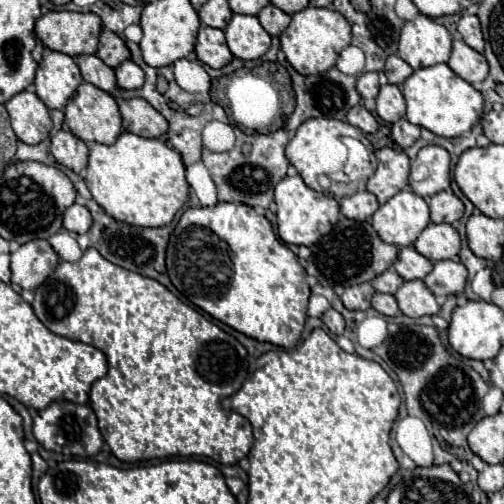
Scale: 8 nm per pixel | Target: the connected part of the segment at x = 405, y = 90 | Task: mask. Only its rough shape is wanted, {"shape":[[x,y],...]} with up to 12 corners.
{"shape":[[448,64],[402,84],[406,118],[444,138],[480,120],[482,94]]}

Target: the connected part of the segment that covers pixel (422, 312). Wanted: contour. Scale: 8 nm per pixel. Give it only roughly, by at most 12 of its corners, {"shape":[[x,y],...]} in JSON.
{"shape":[[422,280],[404,282],[394,296],[410,318],[440,312]]}

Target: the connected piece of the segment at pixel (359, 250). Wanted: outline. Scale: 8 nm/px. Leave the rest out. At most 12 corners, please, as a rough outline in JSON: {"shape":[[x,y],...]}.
{"shape":[[340,216],[310,250],[306,272],[356,286],[398,256],[372,222]]}

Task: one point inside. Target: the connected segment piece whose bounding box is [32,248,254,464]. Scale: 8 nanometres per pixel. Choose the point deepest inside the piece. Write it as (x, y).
(169, 368)

